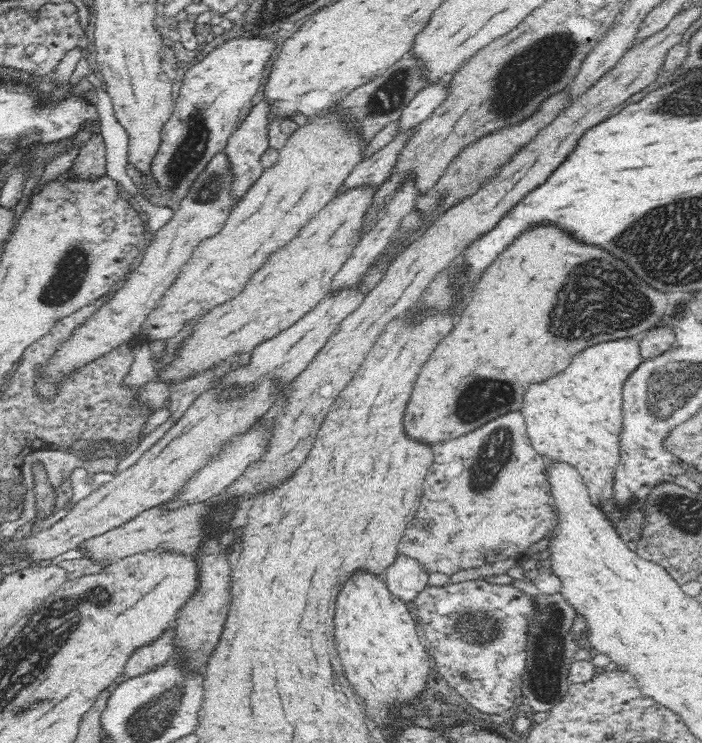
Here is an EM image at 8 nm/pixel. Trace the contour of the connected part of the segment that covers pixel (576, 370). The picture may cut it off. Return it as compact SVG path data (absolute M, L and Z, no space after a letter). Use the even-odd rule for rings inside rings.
M639 337L594 344L578 352L574 360L550 380L532 384L524 398L522 414L528 422L530 440L540 454L550 460L570 462L580 472L586 472L586 468L600 472L582 474L596 505L614 496L614 470L620 462L620 434L624 426L622 392L626 380L643 360Z

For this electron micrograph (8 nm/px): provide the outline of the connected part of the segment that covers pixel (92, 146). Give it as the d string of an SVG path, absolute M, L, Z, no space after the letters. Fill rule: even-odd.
M94 135L75 156L68 170L71 180L100 180L107 172L106 148L101 135Z

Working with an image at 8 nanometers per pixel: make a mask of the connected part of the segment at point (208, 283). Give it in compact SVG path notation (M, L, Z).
M329 111L310 116L311 123L307 127L300 127L279 151L277 163L264 169L262 176L254 182L254 186L249 188L230 211L228 218L222 225L221 231L214 236L209 236L201 240L200 244L194 248L190 260L182 266L178 278L174 284L166 290L166 294L158 300L158 308L154 308L146 320L140 326L140 336L146 340L166 340L176 336L178 332L184 330L186 324L190 324L196 316L202 316L204 312L212 310L214 306L220 306L228 300L238 296L247 285L250 276L262 268L265 258L282 245L285 245L309 220L322 210L334 198L336 189L350 171L360 162L358 154L366 148L359 140L359 136L348 130L340 130L341 120L337 114L329 114Z

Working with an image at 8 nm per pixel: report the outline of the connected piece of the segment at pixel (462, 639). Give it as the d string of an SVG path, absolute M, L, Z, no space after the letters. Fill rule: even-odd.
M472 579L465 581L458 581L456 584L452 584L448 582L440 587L428 587L424 588L414 601L418 605L418 616L422 622L422 626L424 627L423 641L429 650L429 654L431 658L434 658L434 662L436 662L436 668L440 670L440 674L448 680L448 684L452 686L452 688L456 688L456 690L472 705L474 708L478 708L480 712L496 715L498 716L498 712L508 711L512 708L512 706L516 706L516 703L521 698L521 682L522 675L524 669L526 668L526 627L527 620L531 617L533 613L533 606L531 606L531 597L528 594L525 594L520 587L516 587L514 584L509 585L498 585L492 584L484 581L484 579ZM460 674L468 674L470 676L470 681L464 681Z

